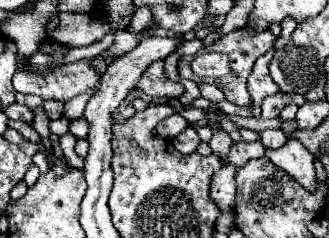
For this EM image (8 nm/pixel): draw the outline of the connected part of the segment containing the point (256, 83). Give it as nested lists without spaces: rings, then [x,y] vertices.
[[[270,50],[266,56],[262,56],[262,58],[258,58],[258,60],[254,62],[252,74],[250,74],[250,78],[248,78],[248,92],[252,94],[252,100],[256,102],[254,106],[260,106],[260,102],[262,102],[266,96],[280,92],[278,84],[270,78],[270,70],[268,70],[268,62],[270,62],[270,58],[272,58],[272,52],[274,52],[274,50]]]

